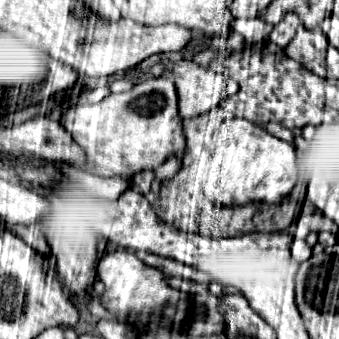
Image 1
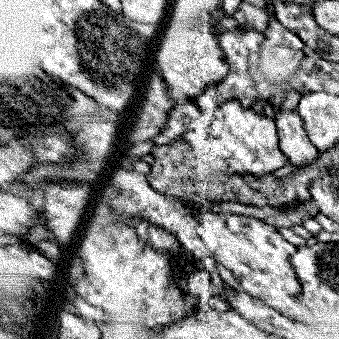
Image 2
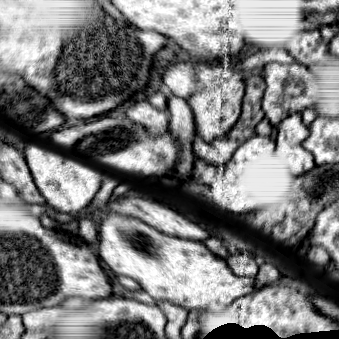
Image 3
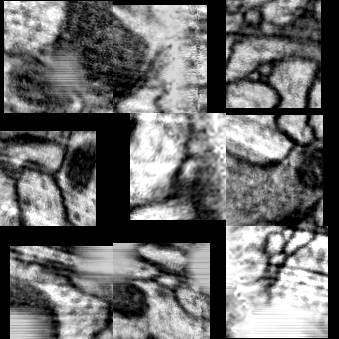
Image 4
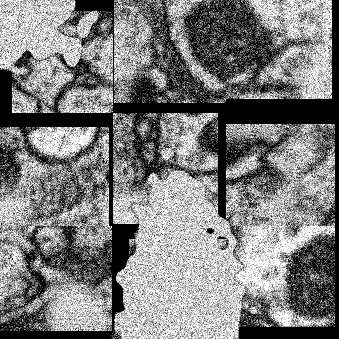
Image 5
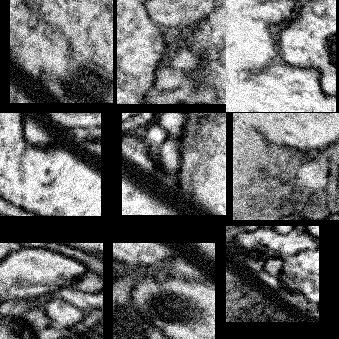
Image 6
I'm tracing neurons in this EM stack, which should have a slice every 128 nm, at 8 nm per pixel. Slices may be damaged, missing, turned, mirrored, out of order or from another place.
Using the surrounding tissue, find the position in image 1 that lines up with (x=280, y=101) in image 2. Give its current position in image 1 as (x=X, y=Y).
(x=301, y=111)

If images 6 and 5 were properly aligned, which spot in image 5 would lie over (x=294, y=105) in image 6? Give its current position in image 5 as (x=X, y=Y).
(x=68, y=105)

